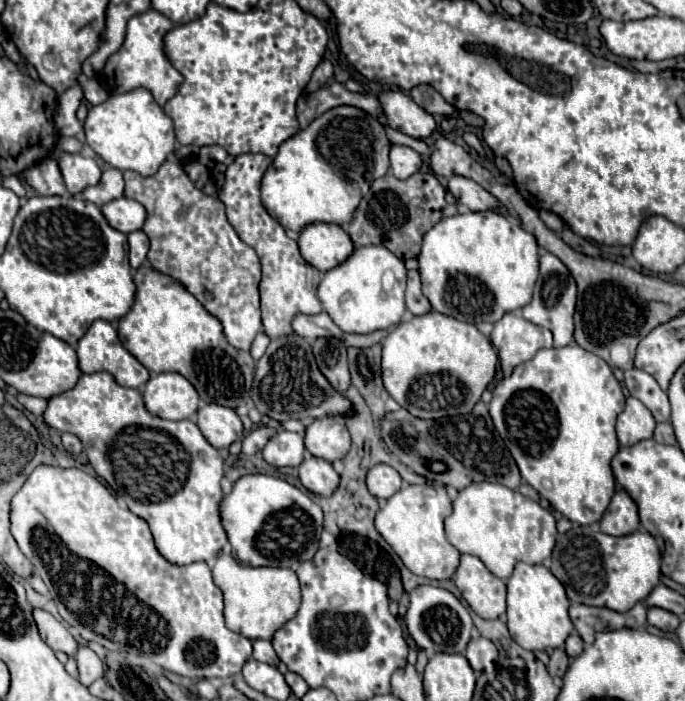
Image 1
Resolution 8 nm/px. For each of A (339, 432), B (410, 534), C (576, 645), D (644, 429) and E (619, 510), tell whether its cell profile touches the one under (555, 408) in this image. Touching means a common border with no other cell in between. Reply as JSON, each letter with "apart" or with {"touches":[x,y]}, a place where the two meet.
{"A":"apart","B":"apart","C":"apart","D":{"touches":[616,422]},"E":{"touches":[608,506]}}

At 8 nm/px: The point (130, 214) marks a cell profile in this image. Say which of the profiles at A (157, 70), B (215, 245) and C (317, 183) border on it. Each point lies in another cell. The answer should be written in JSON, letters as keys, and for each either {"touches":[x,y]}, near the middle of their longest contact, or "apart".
{"A":"apart","B":{"touches":[141,204]},"C":"apart"}

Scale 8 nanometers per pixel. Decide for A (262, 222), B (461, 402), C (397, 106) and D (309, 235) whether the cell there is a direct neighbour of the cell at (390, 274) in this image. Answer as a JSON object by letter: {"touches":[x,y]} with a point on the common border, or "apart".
{"A":{"touches":[317,293]},"B":{"touches":[396,325]},"C":"apart","D":{"touches":[339,264]}}

